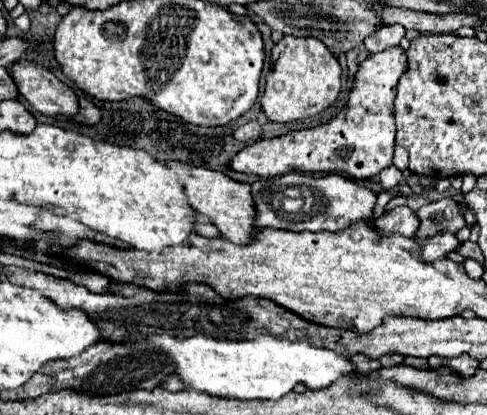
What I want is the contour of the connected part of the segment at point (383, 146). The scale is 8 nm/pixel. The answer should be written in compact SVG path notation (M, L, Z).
M392 24L392 26L380 28L380 32L374 32L372 36L368 36L368 40L364 40L364 46L366 46L368 52L372 52L372 56L368 56L360 64L360 68L354 76L354 86L352 86L346 108L342 108L328 124L298 130L298 132L290 132L290 134L270 138L270 140L256 140L256 142L244 146L232 158L230 168L236 170L236 172L256 174L256 176L262 176L262 178L288 174L288 172L312 172L312 174L346 174L354 180L366 180L374 174L380 174L384 168L392 166L394 136L396 136L394 96L396 96L398 78L404 74L404 68L406 68L406 52L398 46L402 38L404 38L404 28L400 24Z

